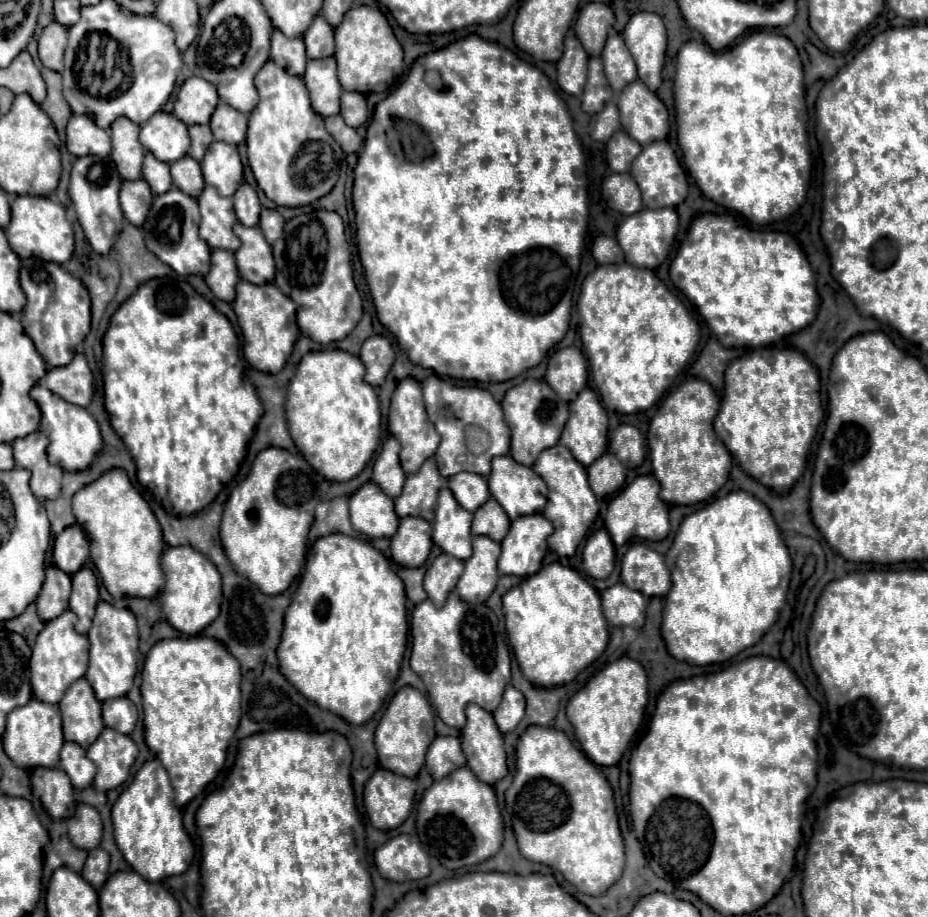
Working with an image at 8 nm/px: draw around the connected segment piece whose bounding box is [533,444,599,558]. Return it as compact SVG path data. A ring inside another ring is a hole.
M557 444L553 448L547 448L545 452L541 452L541 456L537 458L537 462L533 464L533 472L537 476L541 476L541 480L547 484L549 488L549 496L547 496L547 506L543 510L543 516L553 524L553 534L549 536L549 548L553 552L557 552L561 558L565 556L573 556L577 552L579 542L585 538L585 534L589 532L593 520L599 515L599 505L593 490L587 484L587 476L585 476L585 466L579 464L573 454Z

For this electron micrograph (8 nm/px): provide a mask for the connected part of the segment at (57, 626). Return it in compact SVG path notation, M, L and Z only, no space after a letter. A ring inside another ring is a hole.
M65 610L61 616L49 620L45 628L37 634L33 656L31 656L31 688L33 696L45 700L47 704L57 704L65 694L65 688L79 680L85 674L89 662L89 640L85 634L79 634L73 624L75 616L71 610Z

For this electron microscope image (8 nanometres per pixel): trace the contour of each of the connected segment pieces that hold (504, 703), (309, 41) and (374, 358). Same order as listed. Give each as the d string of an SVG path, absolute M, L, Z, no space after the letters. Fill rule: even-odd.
M509 684L505 688L505 692L503 692L503 700L501 700L499 708L493 712L495 724L503 734L511 732L519 724L523 714L525 714L525 698L523 698L523 694L519 690L515 690Z
M321 14L315 16L309 30L303 34L305 46L307 46L307 58L327 58L333 56L333 28L325 22Z
M371 336L363 342L359 358L367 368L365 380L371 386L379 386L379 384L383 384L393 360L395 360L395 354L393 354L391 342L385 336Z

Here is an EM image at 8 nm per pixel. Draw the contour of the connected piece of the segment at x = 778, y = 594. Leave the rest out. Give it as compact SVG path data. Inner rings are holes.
M743 490L729 492L725 498L713 500L705 508L685 516L665 554L665 564L673 584L665 598L661 634L673 658L697 666L725 662L757 644L775 624L791 580L791 556L769 508Z

